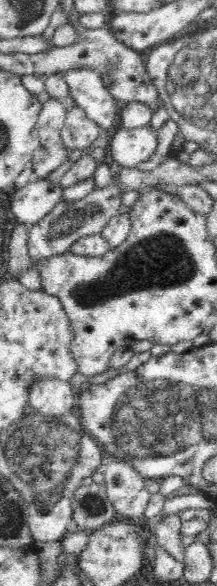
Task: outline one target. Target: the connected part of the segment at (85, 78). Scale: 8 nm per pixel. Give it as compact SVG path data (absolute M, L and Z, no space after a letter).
M80 68L62 72L69 86L69 95L77 107L92 119L102 130L114 130L117 125L118 105L107 91L101 76L90 68Z

